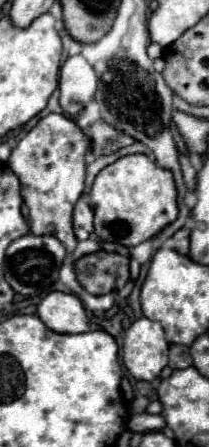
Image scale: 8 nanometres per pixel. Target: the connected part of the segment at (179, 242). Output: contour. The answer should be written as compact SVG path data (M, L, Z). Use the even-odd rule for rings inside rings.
M179 229L173 237L171 237L171 247L175 249L175 251L179 251L181 255L185 255L187 251L189 251L189 229Z

